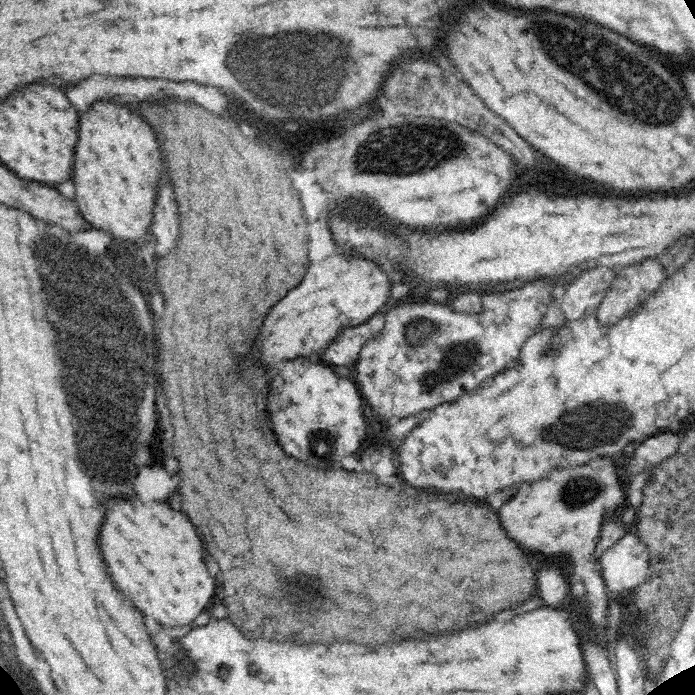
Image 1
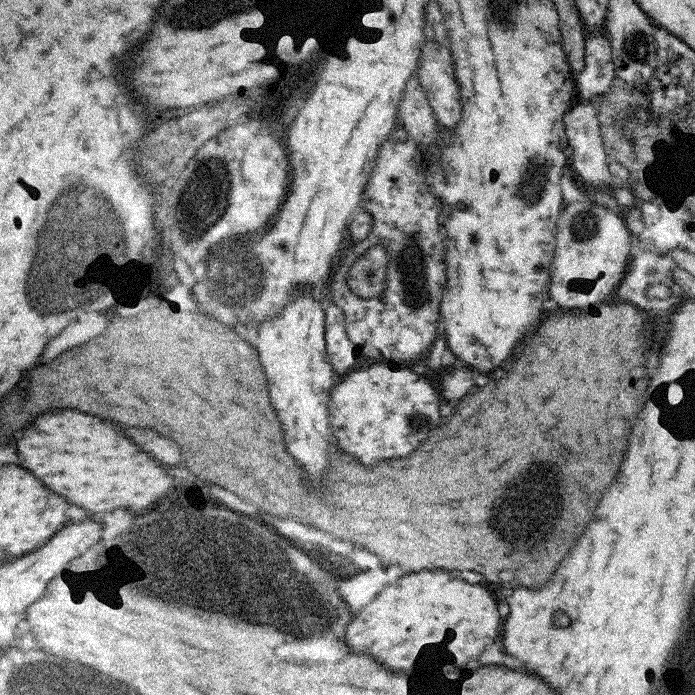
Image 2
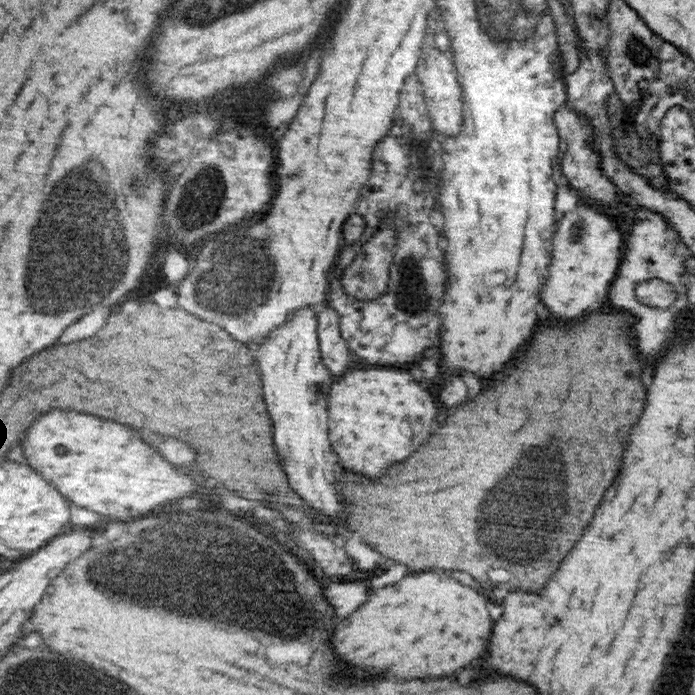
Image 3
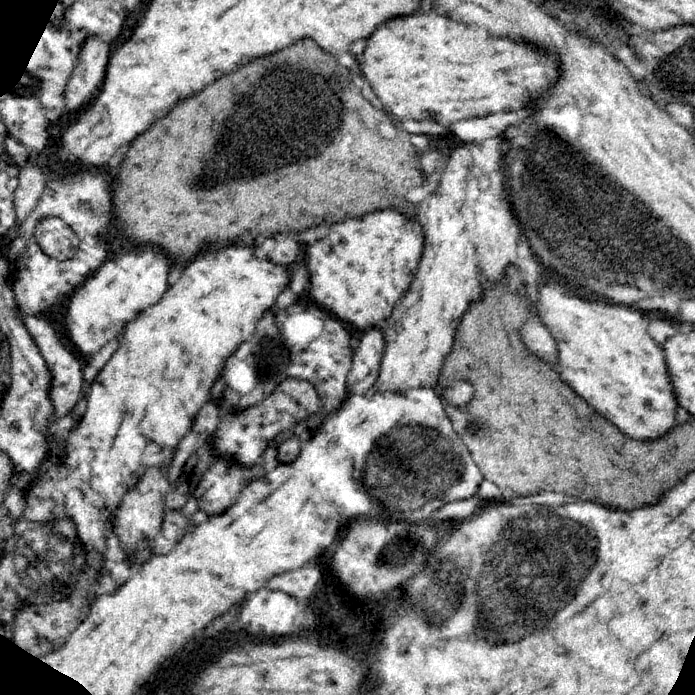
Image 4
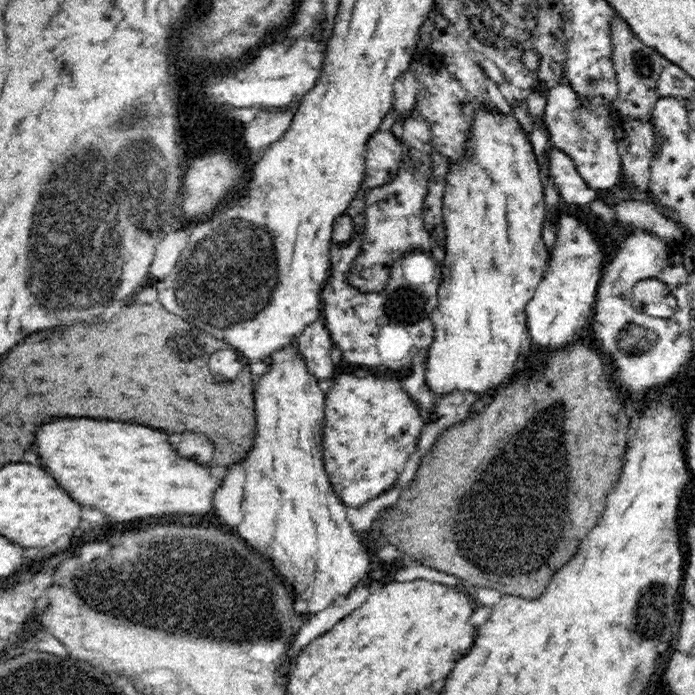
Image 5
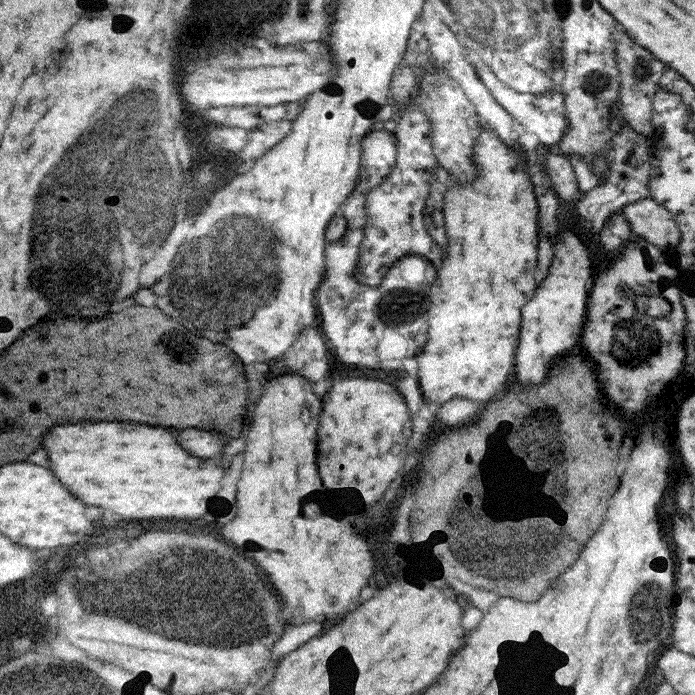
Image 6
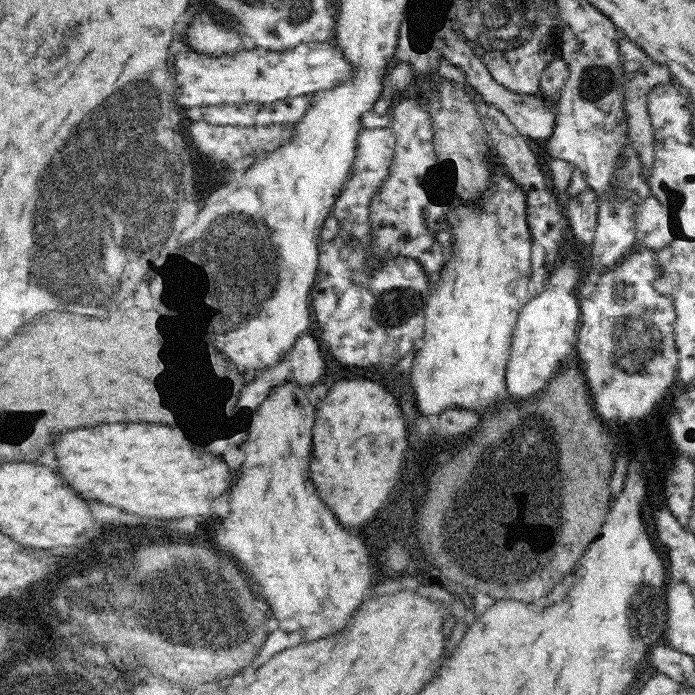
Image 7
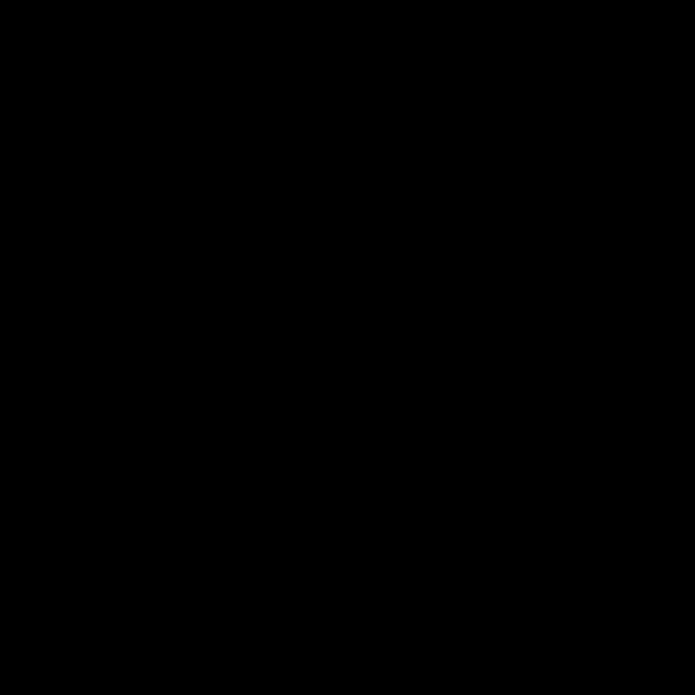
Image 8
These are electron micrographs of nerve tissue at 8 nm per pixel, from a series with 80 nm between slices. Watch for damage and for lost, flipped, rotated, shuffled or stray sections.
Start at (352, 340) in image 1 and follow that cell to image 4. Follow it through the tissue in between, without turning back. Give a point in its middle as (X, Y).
(367, 349)

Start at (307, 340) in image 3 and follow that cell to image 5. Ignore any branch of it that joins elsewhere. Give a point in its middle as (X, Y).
(290, 510)

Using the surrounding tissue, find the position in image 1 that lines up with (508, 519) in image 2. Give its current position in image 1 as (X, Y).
(279, 572)

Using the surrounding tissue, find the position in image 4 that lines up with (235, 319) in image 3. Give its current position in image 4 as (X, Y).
(431, 429)

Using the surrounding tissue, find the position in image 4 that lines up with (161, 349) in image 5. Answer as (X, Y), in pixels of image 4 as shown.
(510, 440)

